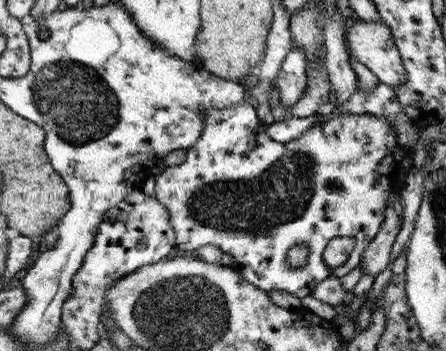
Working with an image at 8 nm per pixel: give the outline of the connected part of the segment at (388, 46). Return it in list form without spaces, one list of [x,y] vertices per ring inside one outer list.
[[[358,21],[348,29],[346,40],[354,58],[369,68],[381,83],[395,89],[408,80],[403,56],[384,22]]]

